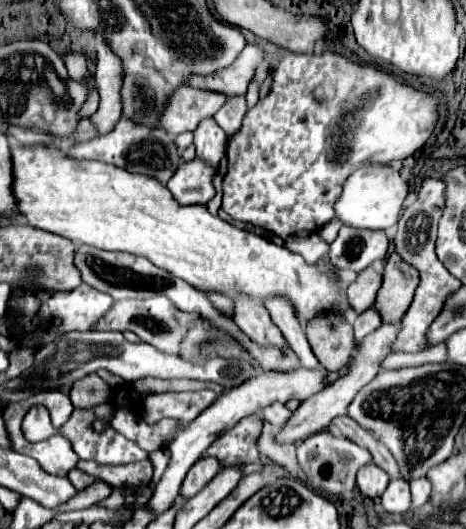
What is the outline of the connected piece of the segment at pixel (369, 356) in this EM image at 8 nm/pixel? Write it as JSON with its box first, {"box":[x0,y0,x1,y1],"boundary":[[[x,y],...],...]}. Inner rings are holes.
{"box":[279,323,401,441],"boundary":[[[381,323],[379,329],[375,329],[373,333],[369,333],[361,343],[359,349],[351,361],[349,371],[343,377],[337,377],[331,385],[327,385],[323,391],[311,395],[307,401],[303,401],[299,405],[299,409],[293,413],[293,417],[287,421],[287,425],[279,431],[279,441],[303,441],[313,433],[319,433],[323,429],[327,429],[331,425],[331,421],[339,415],[347,415],[347,407],[351,405],[351,401],[355,399],[355,395],[359,393],[359,389],[363,385],[367,385],[367,381],[371,381],[379,369],[381,363],[387,355],[391,355],[391,347],[397,339],[397,333],[401,329],[401,323]]]}

